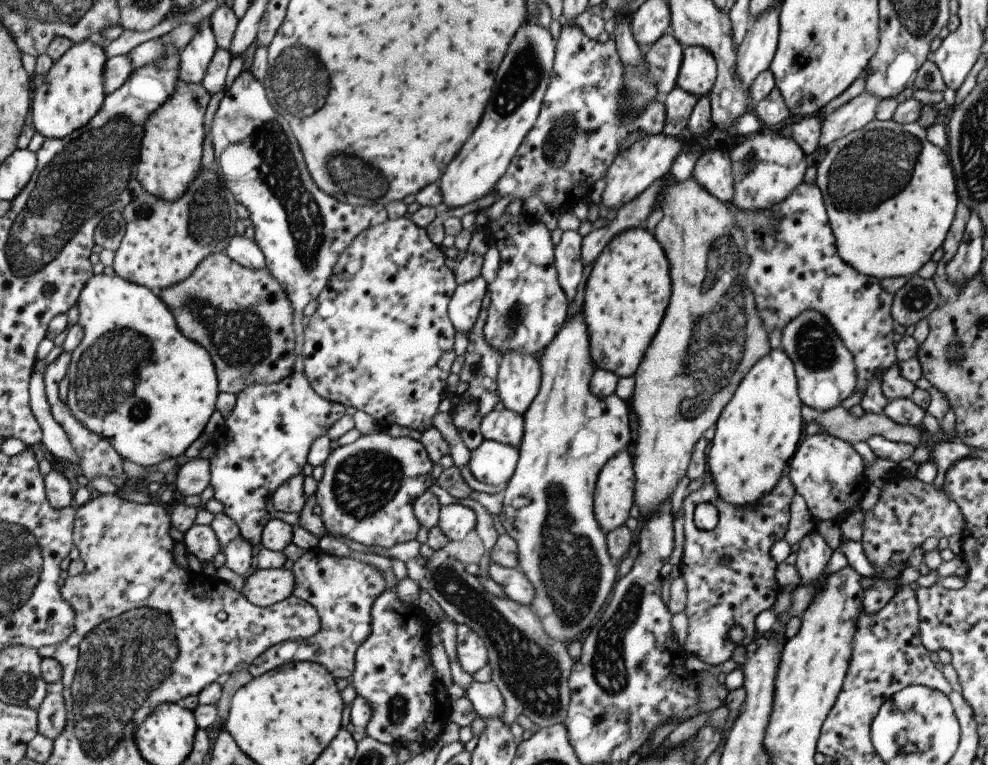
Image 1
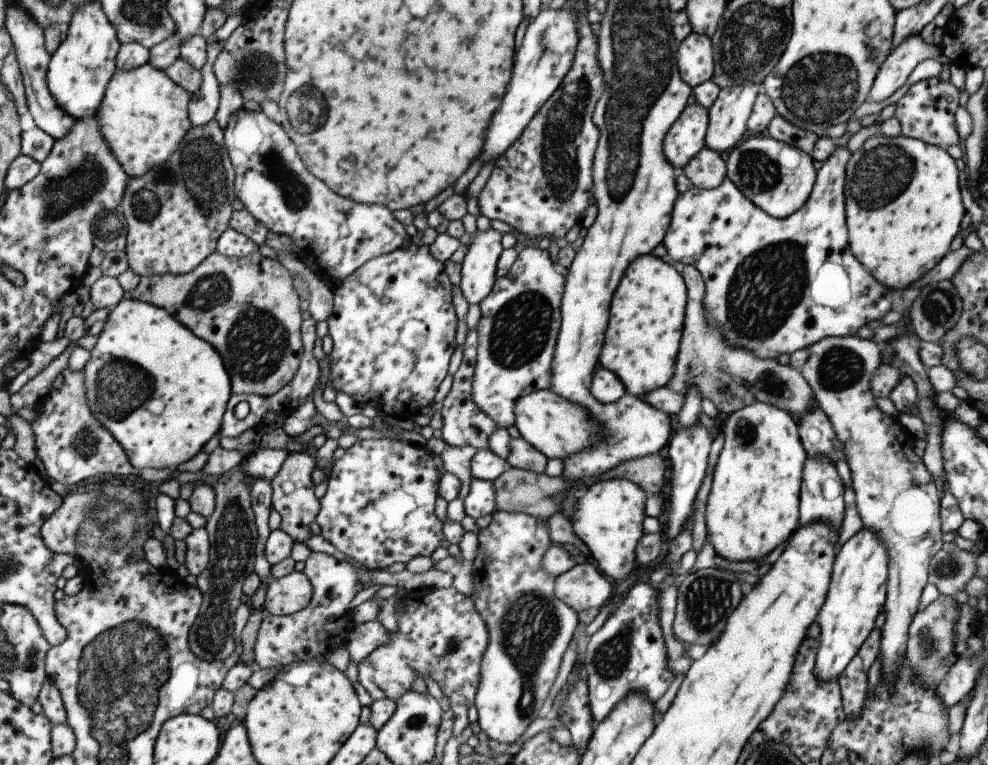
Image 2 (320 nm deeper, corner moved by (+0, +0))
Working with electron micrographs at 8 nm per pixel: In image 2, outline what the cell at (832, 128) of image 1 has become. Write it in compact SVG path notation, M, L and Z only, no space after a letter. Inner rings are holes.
M919 34L906 36L902 43L892 48L879 67L867 102L881 102L891 96L907 80L911 70L926 58L933 58L941 65L948 63L939 47L925 43Z

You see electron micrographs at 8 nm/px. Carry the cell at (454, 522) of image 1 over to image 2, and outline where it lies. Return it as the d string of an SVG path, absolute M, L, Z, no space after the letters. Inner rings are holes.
M470 476L469 490L462 505L464 513L471 518L479 518L496 510L494 503L494 486L492 480L483 480Z

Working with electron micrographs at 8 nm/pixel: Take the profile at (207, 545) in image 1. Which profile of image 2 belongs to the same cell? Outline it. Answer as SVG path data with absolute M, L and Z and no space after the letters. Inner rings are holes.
M205 527L194 529L194 531L184 540L187 545L187 556L185 566L190 575L198 576L209 566L211 560L211 539Z

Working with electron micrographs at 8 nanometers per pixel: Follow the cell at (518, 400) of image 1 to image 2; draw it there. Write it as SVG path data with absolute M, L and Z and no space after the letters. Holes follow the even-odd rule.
M530 391L515 401L514 426L526 440L548 459L564 459L602 440L598 422L581 406L563 400L553 391Z

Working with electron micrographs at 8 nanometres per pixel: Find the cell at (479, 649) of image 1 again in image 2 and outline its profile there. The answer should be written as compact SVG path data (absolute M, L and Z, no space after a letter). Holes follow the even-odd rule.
M452 585L428 591L409 591L402 596L396 610L397 630L389 632L388 641L358 662L357 678L371 700L396 701L411 688L410 674L431 678L449 700L453 724L452 736L467 733L468 706L474 704L481 655L488 634L475 610L471 597L459 593Z

